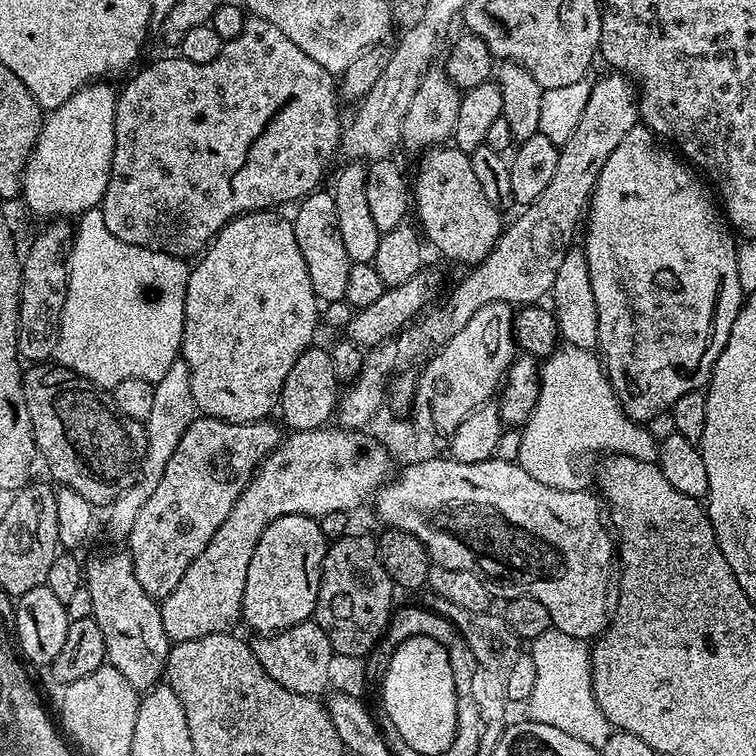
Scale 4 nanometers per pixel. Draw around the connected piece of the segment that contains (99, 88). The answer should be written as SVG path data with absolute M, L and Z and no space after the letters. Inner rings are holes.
M93 82L77 92L62 106L51 109L45 115L44 125L36 139L34 150L24 168L22 201L36 216L44 218L76 218L80 213L97 207L106 194L110 182L110 170L114 158L114 114L117 89L108 82Z

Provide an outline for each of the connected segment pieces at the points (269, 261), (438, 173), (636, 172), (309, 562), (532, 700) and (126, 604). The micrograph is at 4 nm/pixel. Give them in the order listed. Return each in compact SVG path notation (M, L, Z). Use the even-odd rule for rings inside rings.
M257 210L233 219L232 223L223 229L222 234L215 237L216 252L205 251L199 257L200 265L197 268L193 267L188 274L184 303L182 358L187 362L190 370L190 386L194 394L194 402L203 415L213 416L231 424L245 424L271 417L277 411L282 394L282 382L286 382L286 374L290 374L290 366L294 366L294 362L298 362L301 354L314 344L312 335L316 332L316 320L318 324L318 301L314 294L314 286L310 286L310 274L306 271L306 262L302 259L302 250L298 250L298 238L294 238L291 219L287 215L279 216L280 214L276 210Z
M437 146L427 149L419 160L416 180L414 176L414 216L420 219L419 227L427 243L429 240L448 260L457 260L460 264L468 264L467 266L482 263L492 253L492 247L500 238L501 213L494 206L490 206L490 202L486 202L486 194L482 194L482 186L474 175L471 155L455 146Z
M637 122L630 130L630 134L624 135L622 142L614 146L610 158L606 158L606 166L602 166L602 174L598 174L596 188L592 192L592 199L586 209L588 237L582 241L582 247L586 262L589 264L594 302L597 303L598 338L600 340L598 348L602 353L602 363L608 373L608 381L611 382L612 389L616 392L622 410L631 420L637 422L649 422L648 420L662 415L663 412L665 415L672 409L674 402L682 398L682 394L707 389L708 382L712 379L714 366L718 362L718 354L722 354L730 338L730 330L740 313L740 305L746 299L746 293L738 282L737 237L723 211L718 207L710 188L710 193L708 193L707 187L709 188L709 185L667 143L662 142L661 137L651 132L649 128L645 128L643 123Z
M283 516L268 524L258 538L258 546L254 546L254 554L250 558L250 566L246 570L246 590L242 598L243 623L249 624L256 634L278 634L290 626L300 624L303 620L312 620L318 590L320 589L320 571L324 565L326 541L319 523L310 516Z
M551 628L546 630L546 634L542 634L536 640L531 641L530 648L532 648L530 655L534 662L534 690L526 701L527 715L546 726L555 726L557 730L563 730L565 734L579 738L581 742L586 742L586 746L604 749L606 742L612 737L614 729L611 722L606 718L606 714L602 714L594 696L592 654L589 645L570 634L562 634L562 630Z
M127 551L112 552L86 564L86 586L92 599L92 619L98 622L102 638L106 638L106 660L137 694L155 688L165 679L170 641L160 613L160 605L152 599L138 578L134 578L132 557Z

